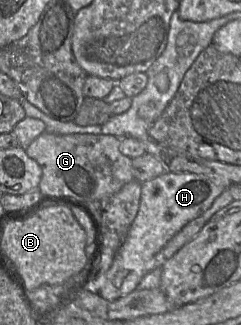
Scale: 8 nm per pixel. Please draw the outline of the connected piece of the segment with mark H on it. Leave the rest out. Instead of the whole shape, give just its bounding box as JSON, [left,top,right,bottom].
[98,172,225,301]

